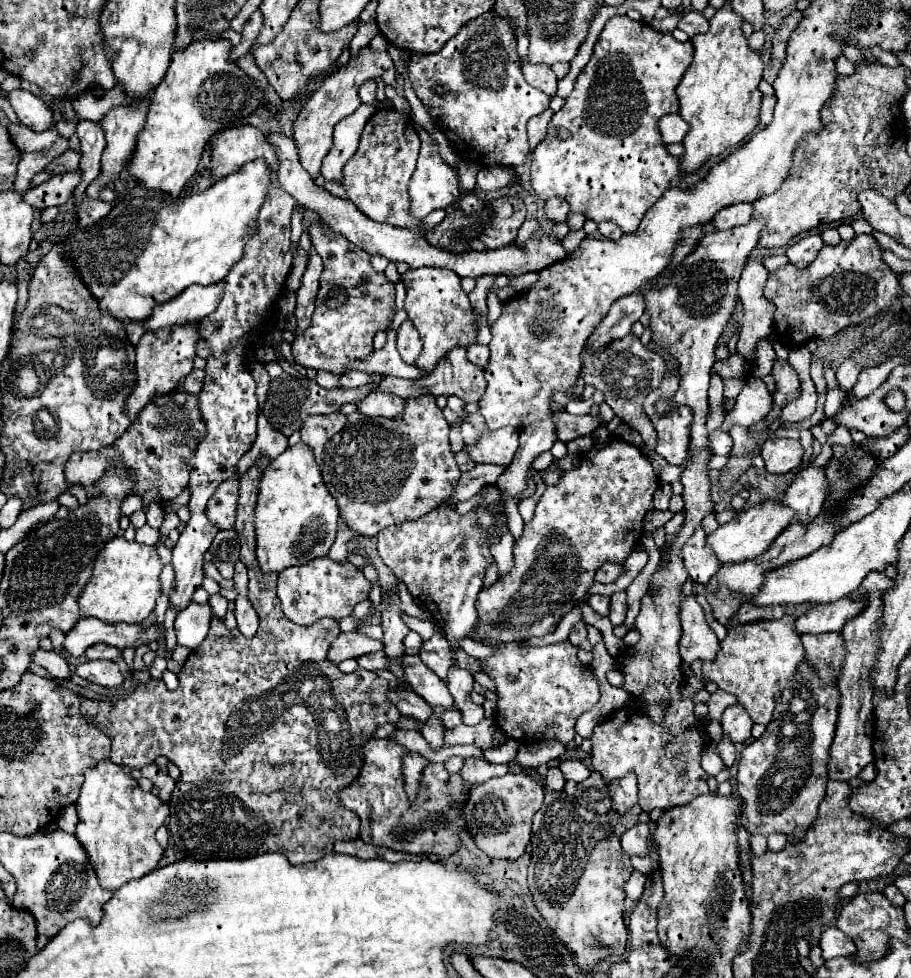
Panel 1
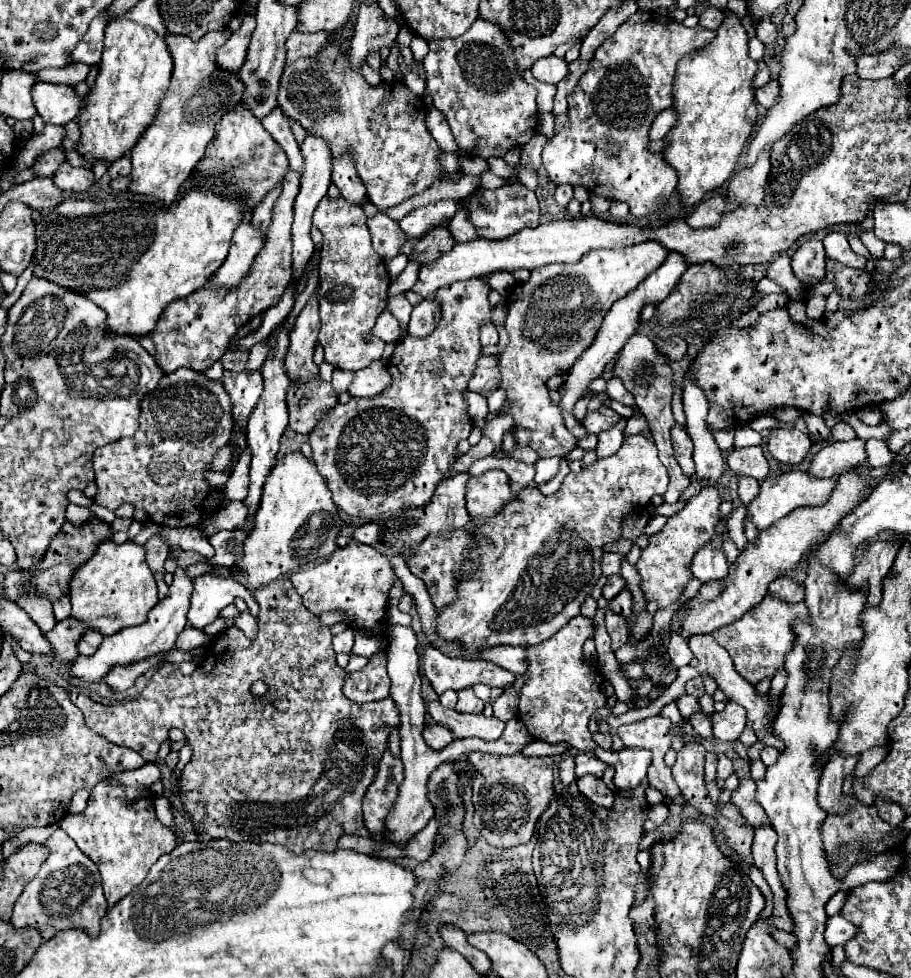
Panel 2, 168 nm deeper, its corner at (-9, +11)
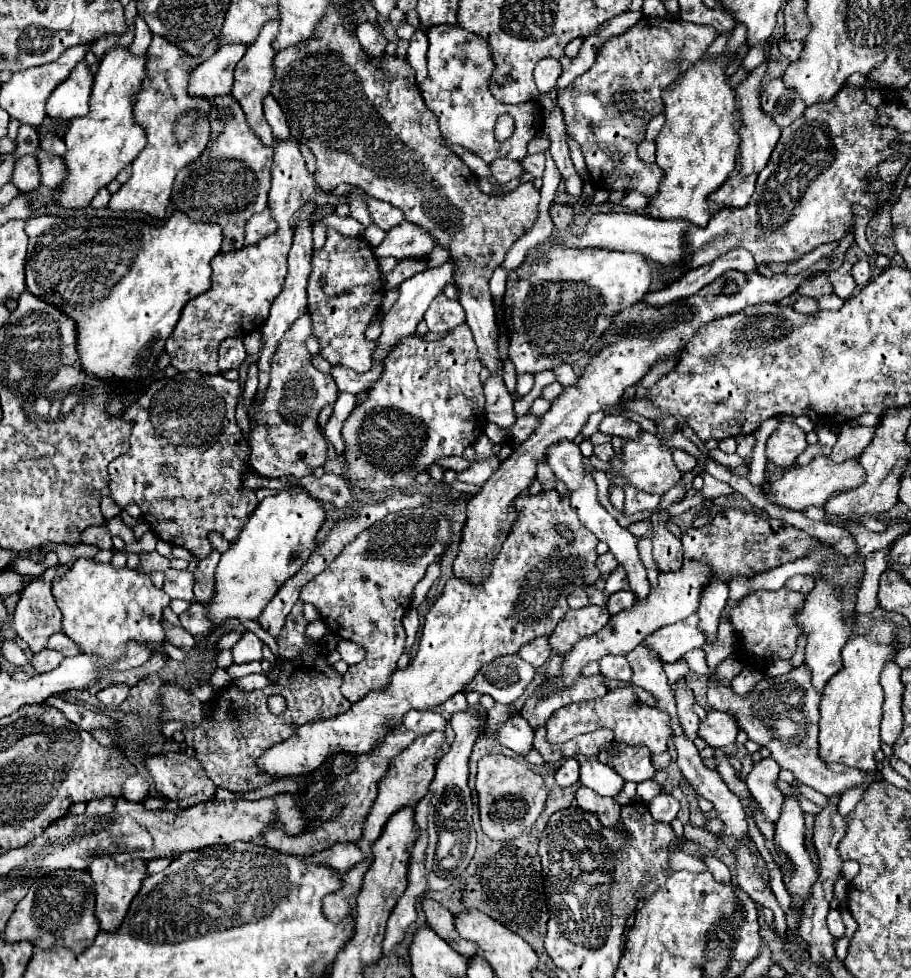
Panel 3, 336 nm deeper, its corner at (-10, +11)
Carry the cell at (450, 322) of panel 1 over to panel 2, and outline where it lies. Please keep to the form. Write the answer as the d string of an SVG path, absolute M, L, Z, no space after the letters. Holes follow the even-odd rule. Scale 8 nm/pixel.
M479 278L455 282L437 290L435 298L443 308L441 324L427 338L405 336L395 346L387 364L387 370L395 372L395 380L389 384L389 388L385 388L381 396L351 398L347 404L337 404L311 432L309 444L313 448L317 470L321 476L325 476L325 482L333 492L333 502L347 514L377 520L389 512L425 506L431 500L437 484L451 470L459 440L469 438L473 430L473 418L467 414L465 392L481 352L479 326L491 322L487 292L489 286Z

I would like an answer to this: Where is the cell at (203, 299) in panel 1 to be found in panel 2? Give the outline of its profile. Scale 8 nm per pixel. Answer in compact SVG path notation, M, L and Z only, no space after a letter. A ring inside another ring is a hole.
M249 222L241 224L237 228L237 232L233 234L233 244L229 248L229 256L225 258L225 264L211 278L211 284L221 284L221 286L239 284L247 276L253 258L261 250L263 238L265 236L261 236L261 232L257 232L253 228L253 224L249 224Z

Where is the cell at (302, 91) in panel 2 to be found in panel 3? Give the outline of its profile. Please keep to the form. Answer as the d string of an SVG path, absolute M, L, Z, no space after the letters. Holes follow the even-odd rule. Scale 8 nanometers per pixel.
M332 4L328 16L322 20L322 26L318 26L318 32L314 32L310 40L284 48L276 54L276 78L270 92L282 106L292 136L298 142L304 142L316 156L318 186L324 192L330 192L338 184L360 186L372 198L390 202L392 206L404 210L408 222L434 232L438 244L448 248L452 258L462 260L462 272L458 272L458 280L454 282L460 294L458 302L466 312L466 322L474 334L482 364L494 372L494 368L498 368L498 328L488 280L496 266L500 266L504 260L508 248L536 224L540 192L534 190L534 184L526 182L504 196L482 194L478 188L478 176L474 172L470 174L470 168L456 154L442 146L438 122L426 108L408 62L396 56L368 58L356 36L352 36L346 28L348 24L356 26L352 10L346 10L346 20L340 20Z

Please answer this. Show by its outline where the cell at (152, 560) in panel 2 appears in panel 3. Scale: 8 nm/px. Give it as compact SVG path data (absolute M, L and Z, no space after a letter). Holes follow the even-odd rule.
M146 532L140 540L136 540L136 542L132 542L132 544L126 544L126 548L124 548L126 552L142 552L142 554L148 554L148 552L154 552L156 550L156 536L154 536L154 532Z

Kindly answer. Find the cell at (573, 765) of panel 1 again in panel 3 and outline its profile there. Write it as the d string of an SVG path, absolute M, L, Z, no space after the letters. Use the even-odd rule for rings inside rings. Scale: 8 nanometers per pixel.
M586 760L580 766L580 782L602 796L616 796L624 786L622 776L598 760Z

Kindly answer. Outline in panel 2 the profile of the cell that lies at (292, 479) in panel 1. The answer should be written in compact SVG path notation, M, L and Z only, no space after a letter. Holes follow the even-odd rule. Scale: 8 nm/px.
M291 452L273 466L263 486L263 498L253 528L243 542L243 556L237 558L235 568L247 574L245 588L255 592L287 572L297 572L299 566L331 554L339 530L341 518L337 506L317 466L301 452Z

